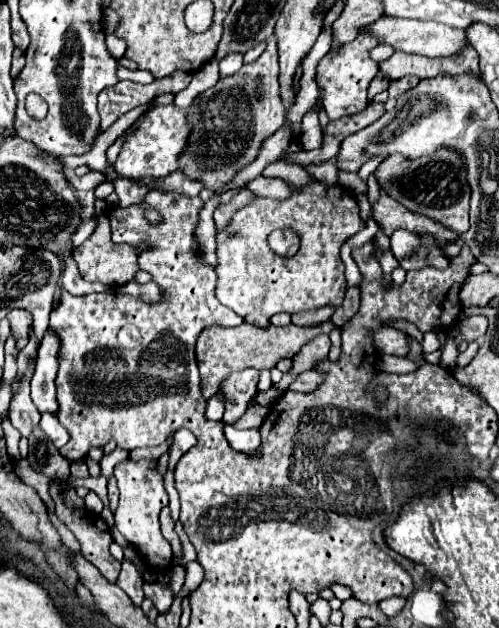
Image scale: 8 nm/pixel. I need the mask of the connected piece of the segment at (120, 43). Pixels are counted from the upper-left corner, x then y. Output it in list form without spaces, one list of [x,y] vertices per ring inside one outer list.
[[[106,34],[105,43],[107,45],[108,50],[110,50],[110,54],[112,54],[112,56],[116,56],[116,58],[124,56],[124,52],[126,52],[124,40],[120,40],[120,38],[118,38],[118,36],[114,36],[114,34]]]

